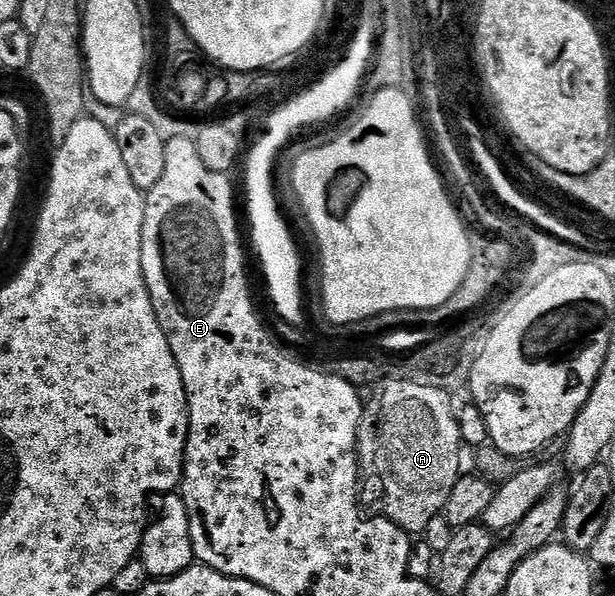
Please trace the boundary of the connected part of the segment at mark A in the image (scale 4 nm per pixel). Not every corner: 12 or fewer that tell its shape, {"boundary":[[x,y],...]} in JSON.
{"boundary":[[373,387],[360,474],[381,517],[418,536],[456,484],[447,391]]}

